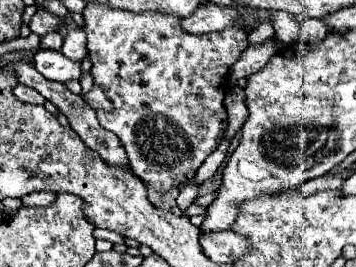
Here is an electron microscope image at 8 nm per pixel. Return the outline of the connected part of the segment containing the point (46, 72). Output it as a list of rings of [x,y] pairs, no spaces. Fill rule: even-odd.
[[[39,49],[35,53],[35,69],[45,79],[51,79],[57,83],[67,83],[71,79],[81,77],[81,61],[71,61],[61,51]]]

